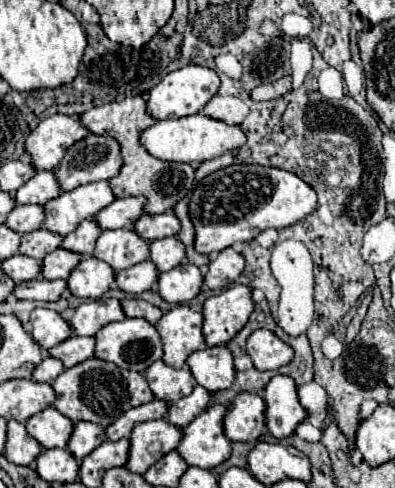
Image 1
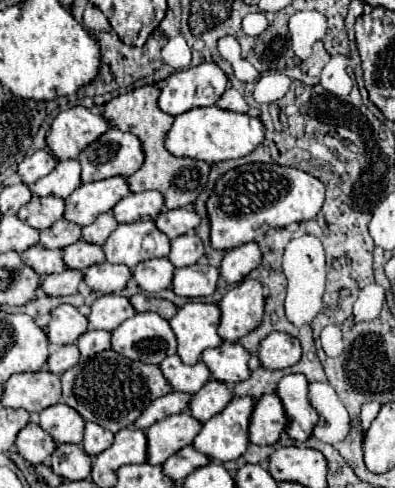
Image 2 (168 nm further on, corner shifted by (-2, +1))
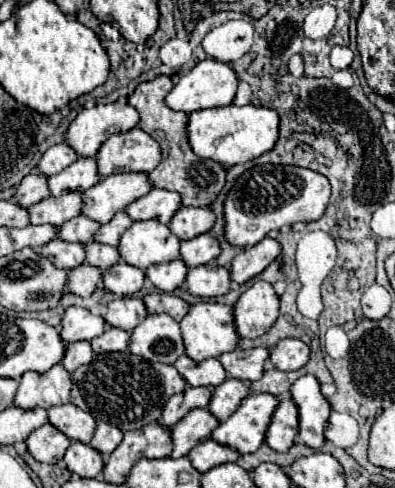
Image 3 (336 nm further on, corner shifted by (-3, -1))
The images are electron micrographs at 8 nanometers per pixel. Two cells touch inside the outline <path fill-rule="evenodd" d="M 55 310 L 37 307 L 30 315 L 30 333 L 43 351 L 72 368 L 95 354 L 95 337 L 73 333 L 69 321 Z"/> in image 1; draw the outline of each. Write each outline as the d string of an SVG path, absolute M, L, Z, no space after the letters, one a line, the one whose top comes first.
M37 307L30 315L31 336L45 353L74 334L69 321L60 315L55 310L44 307Z
M70 335L70 338L48 351L49 355L62 360L65 368L72 368L95 354L95 337Z

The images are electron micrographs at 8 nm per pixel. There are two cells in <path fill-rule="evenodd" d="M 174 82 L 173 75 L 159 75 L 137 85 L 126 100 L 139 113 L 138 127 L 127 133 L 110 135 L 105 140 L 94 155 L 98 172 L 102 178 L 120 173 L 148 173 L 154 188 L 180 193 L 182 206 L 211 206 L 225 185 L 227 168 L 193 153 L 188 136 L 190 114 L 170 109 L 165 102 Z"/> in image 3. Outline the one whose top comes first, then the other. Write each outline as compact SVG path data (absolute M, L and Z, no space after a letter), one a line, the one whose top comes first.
M159 75L151 81L139 83L126 99L139 113L138 129L143 129L161 146L162 159L159 165L148 173L150 181L154 188L180 193L182 206L211 206L225 185L227 168L217 161L202 159L193 153L188 136L190 114L170 109L165 102L174 82L173 75Z
M134 127L127 133L110 135L94 158L102 178L120 173L151 173L161 162L162 150L156 139Z

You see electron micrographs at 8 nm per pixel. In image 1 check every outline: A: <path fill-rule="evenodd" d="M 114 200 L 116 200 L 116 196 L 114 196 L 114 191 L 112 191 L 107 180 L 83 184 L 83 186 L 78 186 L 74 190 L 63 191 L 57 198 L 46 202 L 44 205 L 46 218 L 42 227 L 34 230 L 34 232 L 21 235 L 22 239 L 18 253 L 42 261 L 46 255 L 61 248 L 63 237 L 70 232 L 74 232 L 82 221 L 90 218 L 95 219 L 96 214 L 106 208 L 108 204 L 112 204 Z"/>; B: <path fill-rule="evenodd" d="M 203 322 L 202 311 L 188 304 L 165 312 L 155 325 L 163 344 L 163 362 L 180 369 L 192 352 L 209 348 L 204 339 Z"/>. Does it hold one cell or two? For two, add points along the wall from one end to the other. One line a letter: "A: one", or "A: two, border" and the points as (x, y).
A: two, border (42, 227), (53, 231), (63, 236)
B: one

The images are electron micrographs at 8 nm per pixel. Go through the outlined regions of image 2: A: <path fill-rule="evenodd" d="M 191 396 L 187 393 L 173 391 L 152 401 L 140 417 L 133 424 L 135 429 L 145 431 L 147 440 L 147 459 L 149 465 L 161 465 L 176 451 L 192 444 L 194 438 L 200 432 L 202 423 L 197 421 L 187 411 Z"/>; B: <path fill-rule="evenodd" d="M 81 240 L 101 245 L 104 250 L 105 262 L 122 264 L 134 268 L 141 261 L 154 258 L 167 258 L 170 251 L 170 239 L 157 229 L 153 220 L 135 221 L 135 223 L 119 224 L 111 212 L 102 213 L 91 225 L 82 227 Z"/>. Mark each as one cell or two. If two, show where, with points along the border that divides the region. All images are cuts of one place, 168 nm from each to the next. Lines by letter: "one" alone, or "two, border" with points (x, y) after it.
A: two, border (186, 411), (175, 412), (157, 420), (145, 432)
B: two, border (119, 224), (107, 236), (103, 245)

